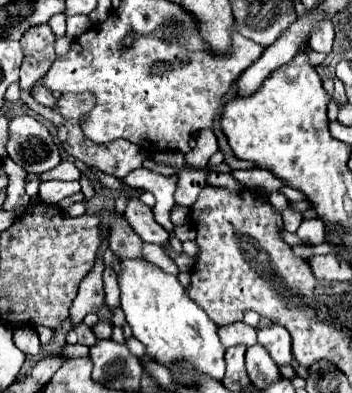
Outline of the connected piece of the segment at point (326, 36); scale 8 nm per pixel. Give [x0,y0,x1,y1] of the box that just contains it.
[309,20,333,54]

